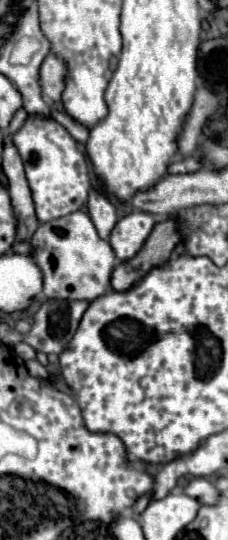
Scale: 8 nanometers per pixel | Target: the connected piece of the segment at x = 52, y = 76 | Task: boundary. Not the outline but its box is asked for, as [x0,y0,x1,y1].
[40,52,68,102]

